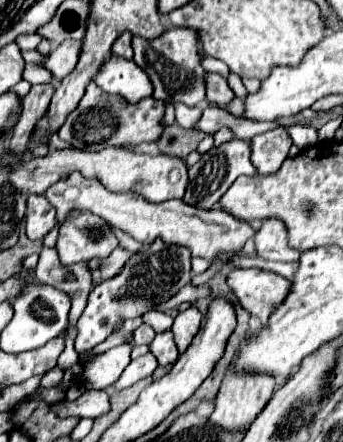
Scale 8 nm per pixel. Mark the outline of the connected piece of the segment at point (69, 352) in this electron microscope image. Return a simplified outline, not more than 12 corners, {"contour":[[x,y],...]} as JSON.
{"contour":[[67,335],[65,351],[59,355],[57,367],[67,371],[79,363],[79,353]]}

